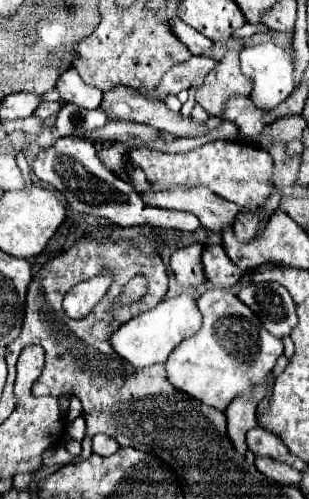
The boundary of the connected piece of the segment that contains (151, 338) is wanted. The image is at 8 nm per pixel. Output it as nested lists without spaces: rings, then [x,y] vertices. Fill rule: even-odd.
[[[191,295],[167,297],[155,309],[143,311],[137,317],[123,323],[117,331],[111,333],[109,343],[121,359],[129,361],[135,369],[145,369],[145,367],[151,367],[155,363],[165,363],[169,353],[183,339],[195,335],[195,331],[199,327],[201,327],[201,313],[197,311],[197,303]]]

